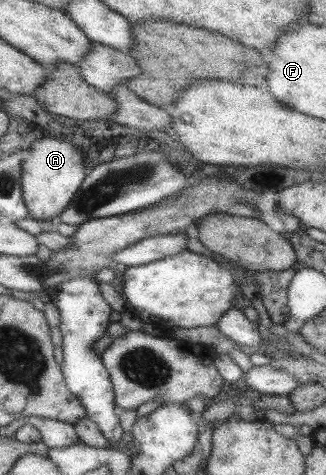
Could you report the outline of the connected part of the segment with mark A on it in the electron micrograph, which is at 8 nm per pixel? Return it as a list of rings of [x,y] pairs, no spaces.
[[[41,137],[35,140],[23,160],[22,201],[29,216],[35,219],[52,219],[65,211],[87,175],[83,150],[73,142]]]

